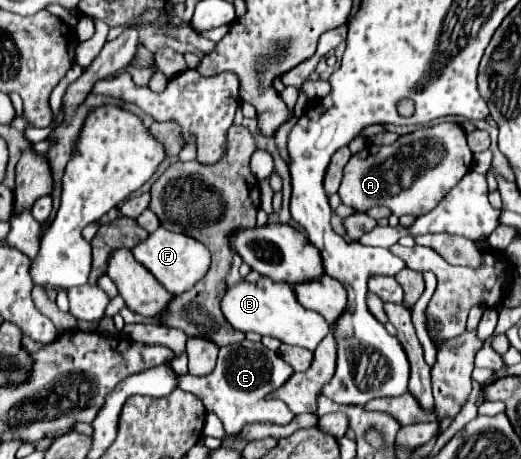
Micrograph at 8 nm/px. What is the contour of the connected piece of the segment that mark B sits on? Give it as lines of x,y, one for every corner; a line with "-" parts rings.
260,278
256,284
244,280
234,288
228,288
222,300
222,312
236,330
274,336
284,344
300,346
312,352
322,342
322,338
330,332
330,324
318,312
308,310
298,302
294,286
286,282
274,282
270,278

